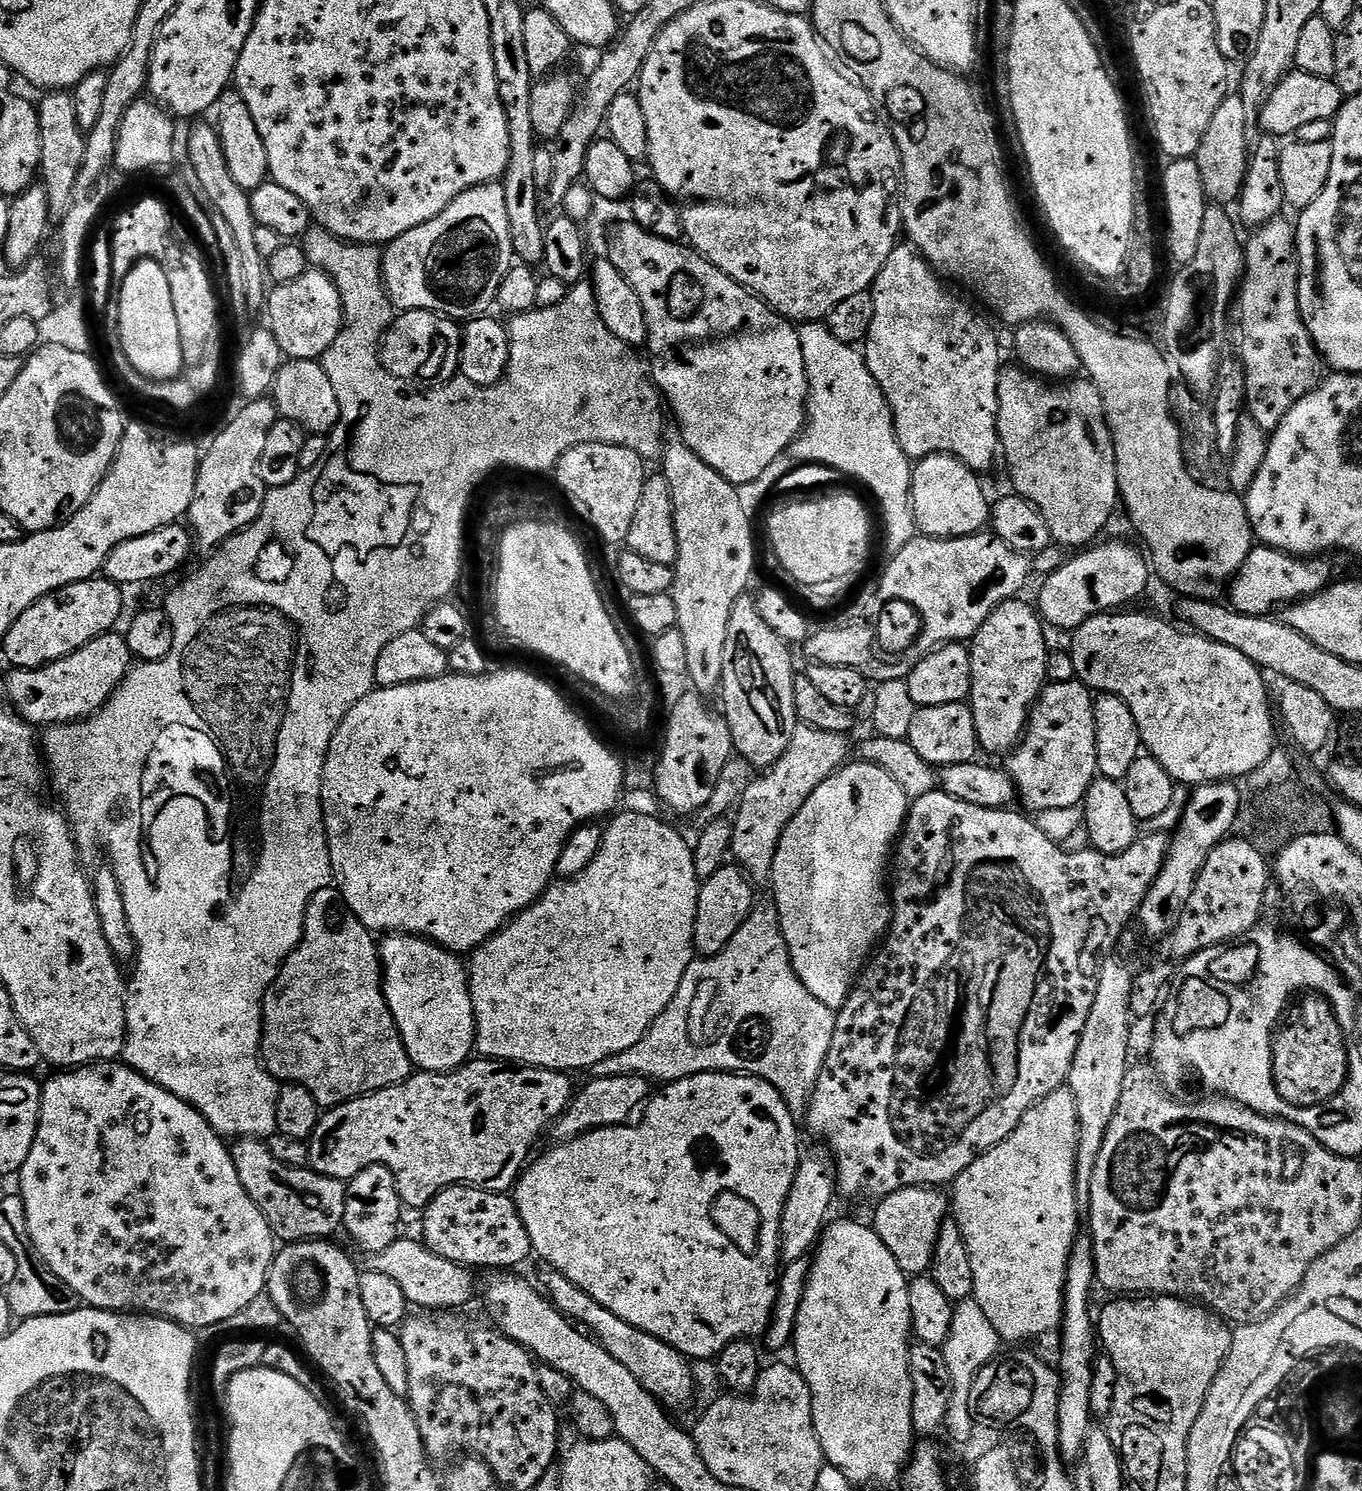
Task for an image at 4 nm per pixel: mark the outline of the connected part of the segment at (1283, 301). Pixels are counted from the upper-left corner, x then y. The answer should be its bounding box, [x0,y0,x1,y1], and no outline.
[1238,218,1322,434]

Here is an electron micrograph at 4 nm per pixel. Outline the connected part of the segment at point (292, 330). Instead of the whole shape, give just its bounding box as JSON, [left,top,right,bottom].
[267,270,344,360]

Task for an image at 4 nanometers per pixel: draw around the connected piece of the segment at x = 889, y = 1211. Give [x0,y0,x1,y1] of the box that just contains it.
[870,1186,950,1276]

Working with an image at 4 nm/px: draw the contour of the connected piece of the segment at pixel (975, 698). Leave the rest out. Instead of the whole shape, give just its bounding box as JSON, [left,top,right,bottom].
[970,599,1050,754]

